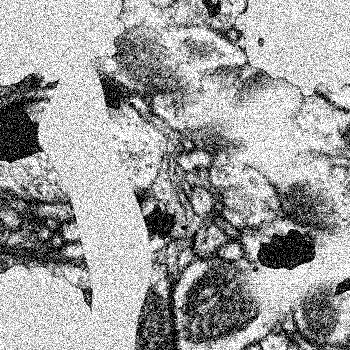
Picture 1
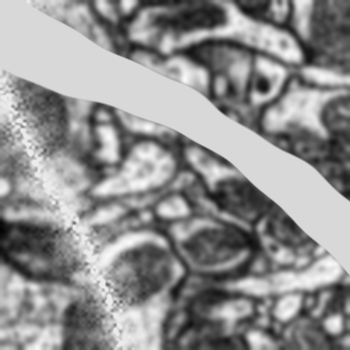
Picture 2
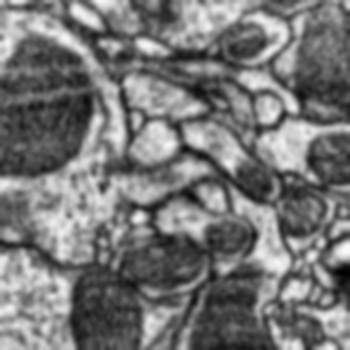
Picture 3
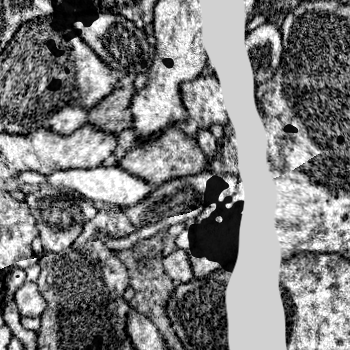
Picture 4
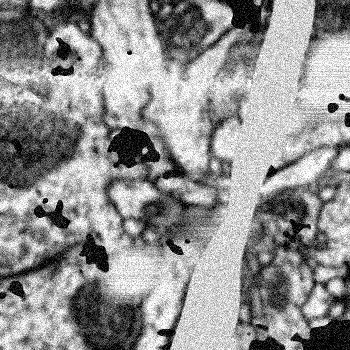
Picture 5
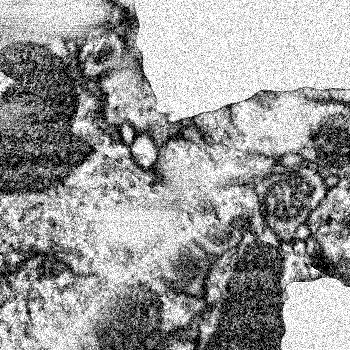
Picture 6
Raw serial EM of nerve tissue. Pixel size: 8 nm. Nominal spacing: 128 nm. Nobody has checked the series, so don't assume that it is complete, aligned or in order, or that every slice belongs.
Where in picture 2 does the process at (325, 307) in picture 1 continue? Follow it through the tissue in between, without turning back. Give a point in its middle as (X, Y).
(214, 248)

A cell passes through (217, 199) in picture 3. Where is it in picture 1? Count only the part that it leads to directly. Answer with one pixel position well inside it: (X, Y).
(202, 201)

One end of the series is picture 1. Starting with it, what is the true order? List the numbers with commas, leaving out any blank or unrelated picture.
1, 2, 3, 6, 4, 5

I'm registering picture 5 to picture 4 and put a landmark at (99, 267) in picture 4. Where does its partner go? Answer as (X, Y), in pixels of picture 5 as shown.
(261, 281)

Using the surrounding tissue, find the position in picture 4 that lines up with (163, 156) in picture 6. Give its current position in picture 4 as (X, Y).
(179, 142)

